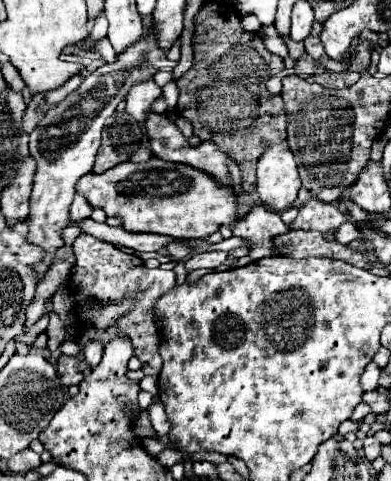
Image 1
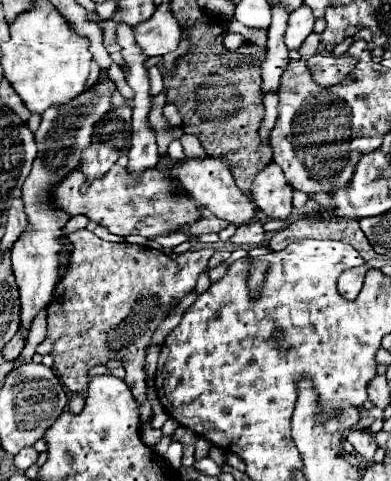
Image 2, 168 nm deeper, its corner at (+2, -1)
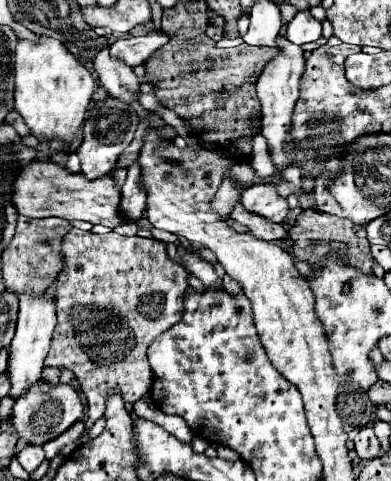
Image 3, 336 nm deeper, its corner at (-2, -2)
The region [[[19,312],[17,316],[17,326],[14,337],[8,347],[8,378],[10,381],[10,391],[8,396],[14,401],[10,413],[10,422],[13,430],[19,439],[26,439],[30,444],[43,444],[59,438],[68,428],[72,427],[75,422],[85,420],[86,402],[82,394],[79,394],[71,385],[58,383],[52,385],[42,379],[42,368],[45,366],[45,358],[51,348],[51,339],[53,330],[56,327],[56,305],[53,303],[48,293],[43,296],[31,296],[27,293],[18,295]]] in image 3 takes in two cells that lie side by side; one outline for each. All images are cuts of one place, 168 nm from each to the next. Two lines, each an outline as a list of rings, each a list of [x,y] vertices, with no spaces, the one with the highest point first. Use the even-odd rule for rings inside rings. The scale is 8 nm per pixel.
[[[27,293],[18,295],[19,312],[17,316],[17,326],[14,337],[8,347],[8,378],[10,381],[10,391],[8,396],[12,401],[20,399],[20,396],[27,395],[36,383],[43,381],[42,368],[45,366],[45,358],[51,348],[53,330],[56,327],[56,305],[53,303],[48,293],[43,296],[31,296]]]
[[[46,380],[35,384],[27,395],[20,396],[13,403],[10,422],[19,439],[26,439],[30,444],[43,444],[59,438],[75,422],[85,420],[86,402],[71,385],[58,383],[52,385]]]

